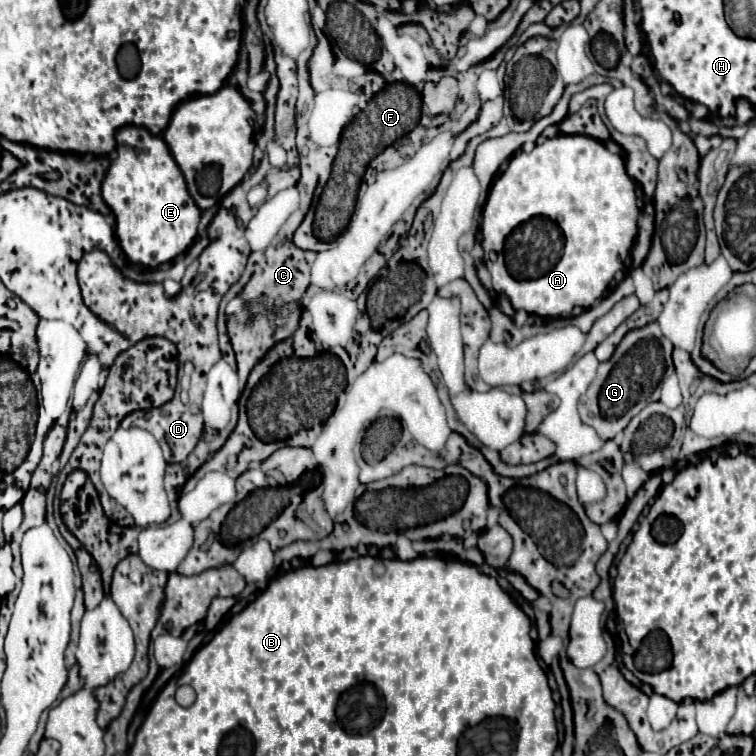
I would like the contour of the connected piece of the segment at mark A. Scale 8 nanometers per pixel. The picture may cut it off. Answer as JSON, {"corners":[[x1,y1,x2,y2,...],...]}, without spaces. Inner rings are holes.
{"corners":[[558,135,554,139,546,139,542,145,536,145,530,153,524,153,524,151,518,151,506,171,494,181,490,193,488,193,488,201,484,205,484,213,482,213,482,249,484,249,484,265,486,269,490,271,492,275,492,285,494,285,494,291,496,293,502,293,506,295,506,299,512,303,512,307,516,311,524,309,526,313,530,315,538,315,538,317,560,317,560,315,570,315,574,305,582,307,582,309,588,309,594,305,596,299,600,299,604,295,604,291,608,289,610,281,614,279,614,275,624,267,624,261,626,257,630,255,630,249,632,249,632,243,634,243,634,237,636,237,636,221,638,221,638,207,636,207,636,191,634,191,634,181,626,175,626,167,624,167,624,161,620,155,614,155,610,153,604,143,592,139,592,137,584,137,584,135],[534,217,548,217,552,219,558,229,562,231,562,239,510,239,510,235,518,229,518,227,524,227,530,219]]}

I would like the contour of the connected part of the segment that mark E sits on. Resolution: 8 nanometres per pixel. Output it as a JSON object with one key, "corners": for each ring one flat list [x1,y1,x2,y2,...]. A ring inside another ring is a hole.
{"corners":[[130,125,116,133,116,159,102,183,102,197,116,217,118,245,134,265,156,269,184,253,196,239,202,211,192,201,164,139,144,127]]}

